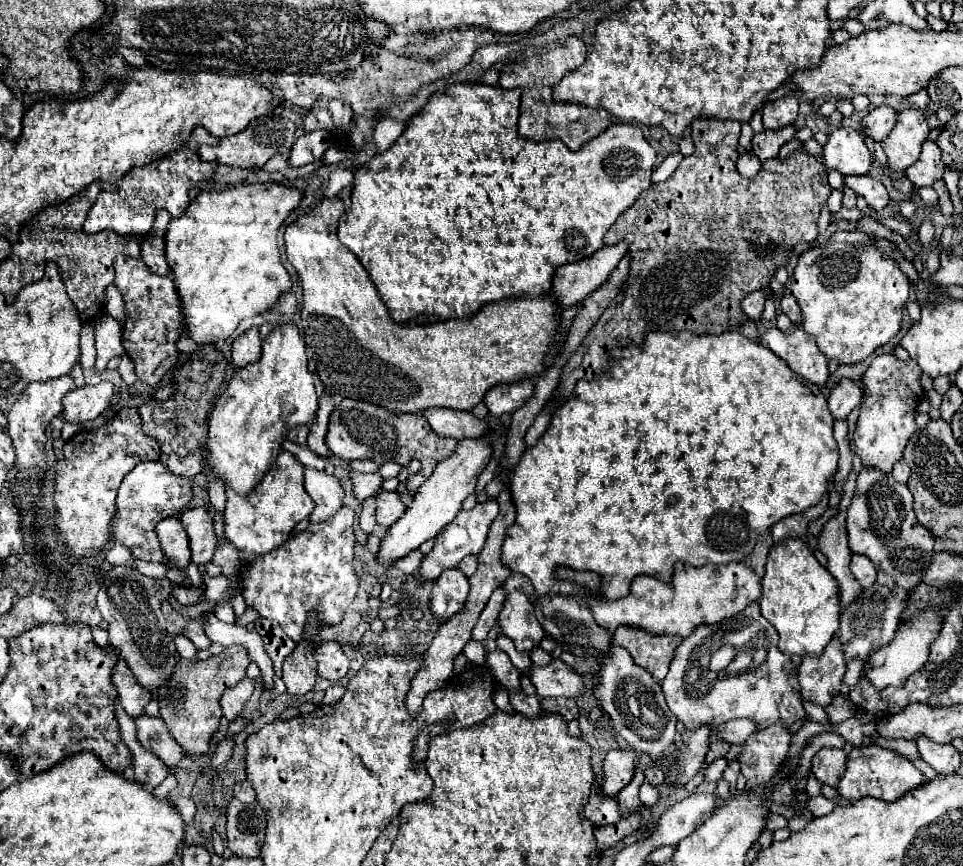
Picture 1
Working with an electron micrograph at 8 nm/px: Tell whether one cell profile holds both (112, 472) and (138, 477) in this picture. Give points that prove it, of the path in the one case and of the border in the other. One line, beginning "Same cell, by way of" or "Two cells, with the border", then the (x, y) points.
Two cells, with the border (115, 541), (111, 532), (111, 524), (115, 519), (117, 511), (116, 501), (122, 479), (138, 463), (160, 460)

